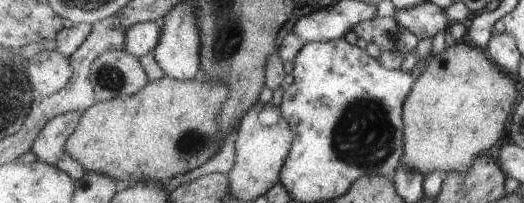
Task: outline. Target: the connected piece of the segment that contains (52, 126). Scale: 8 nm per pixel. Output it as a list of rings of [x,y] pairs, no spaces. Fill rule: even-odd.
[[[67,112],[67,114],[55,116],[53,120],[47,122],[47,126],[41,130],[39,138],[31,148],[37,161],[56,165],[75,181],[84,176],[87,170],[79,160],[75,160],[67,152],[67,140],[79,126],[81,118],[83,118],[83,112]]]

